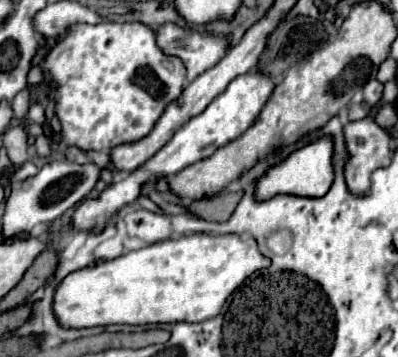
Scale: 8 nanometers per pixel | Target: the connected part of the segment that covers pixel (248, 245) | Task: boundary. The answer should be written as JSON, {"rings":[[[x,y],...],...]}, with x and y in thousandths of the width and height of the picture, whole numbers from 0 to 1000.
{"rings":[[[480,655],[480,661],[460,661],[455,672],[420,672],[420,678],[394,678],[379,689],[364,689],[354,700],[329,700],[299,723],[239,739],[239,745],[219,745],[209,756],[188,756],[178,768],[168,768],[153,796],[138,807],[138,835],[133,835],[133,880],[148,902],[148,913],[158,919],[229,919],[229,913],[269,913],[269,908],[399,908],[399,902],[510,902],[525,891],[540,891],[555,868],[555,857],[565,852],[565,840],[585,824],[585,812],[616,784],[626,779],[636,762],[656,756],[656,751],[676,751],[681,728],[671,717],[661,717],[646,695],[646,672],[641,667],[621,667],[611,672],[601,655],[550,655],[550,661],[525,661],[525,655]]]}

